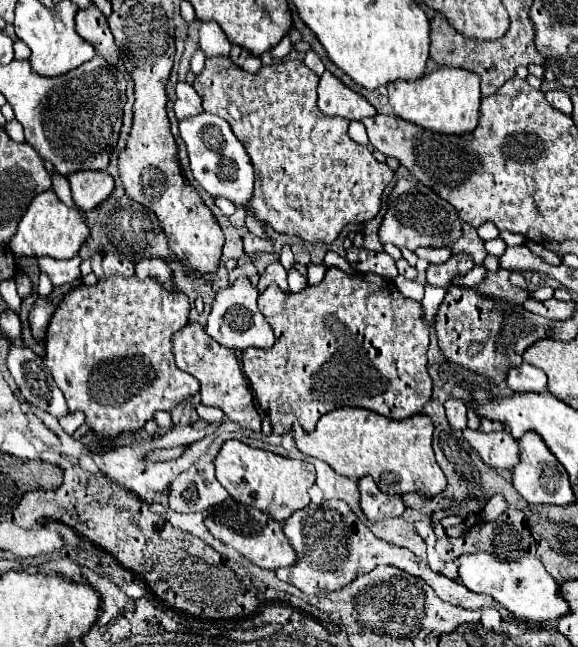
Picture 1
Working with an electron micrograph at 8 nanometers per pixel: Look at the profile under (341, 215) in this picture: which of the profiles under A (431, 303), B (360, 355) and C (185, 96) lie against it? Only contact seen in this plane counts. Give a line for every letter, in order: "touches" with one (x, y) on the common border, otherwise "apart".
A: apart
B: apart
C: touches (199, 96)

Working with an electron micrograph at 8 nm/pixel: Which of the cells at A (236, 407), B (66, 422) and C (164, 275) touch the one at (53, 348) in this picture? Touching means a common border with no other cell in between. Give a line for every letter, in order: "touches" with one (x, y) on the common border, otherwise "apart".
A: touches (175, 362)
B: touches (80, 411)
C: touches (149, 278)

